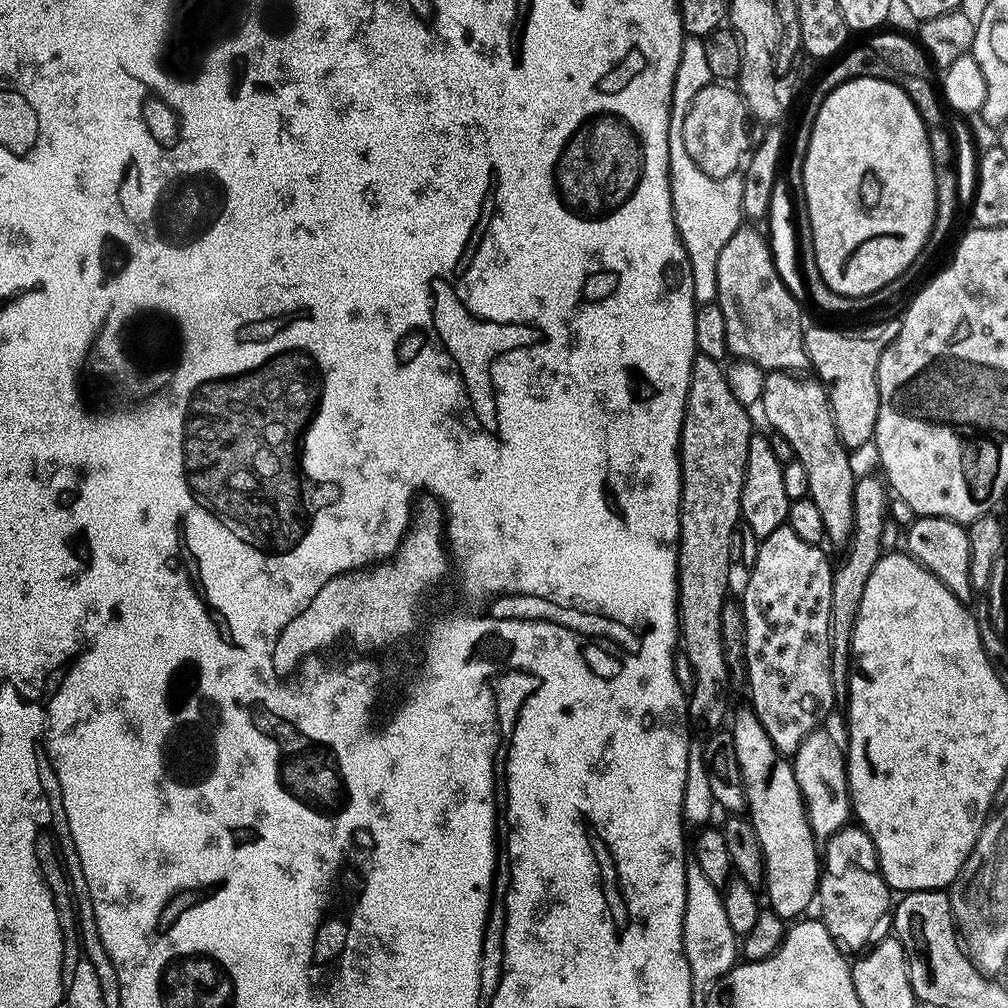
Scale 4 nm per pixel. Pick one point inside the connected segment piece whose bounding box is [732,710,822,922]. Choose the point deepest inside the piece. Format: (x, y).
(793, 866)

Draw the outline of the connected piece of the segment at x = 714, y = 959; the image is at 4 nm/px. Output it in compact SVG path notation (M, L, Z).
M699 862L689 863L688 897L684 915L684 953L692 971L693 981L697 985L719 985L738 964L738 937L731 929L730 918L727 917L725 897L721 889L716 888L719 888L717 881L704 873Z

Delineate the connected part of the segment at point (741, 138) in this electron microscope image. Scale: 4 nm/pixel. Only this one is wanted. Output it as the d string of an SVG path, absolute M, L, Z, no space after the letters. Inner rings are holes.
M713 82L696 94L680 131L686 150L707 177L725 180L735 176L745 163L749 144L750 113L740 92L731 85Z

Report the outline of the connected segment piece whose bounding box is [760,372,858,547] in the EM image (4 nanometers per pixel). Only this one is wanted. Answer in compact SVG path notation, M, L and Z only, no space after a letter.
M771 372L766 377L765 388L763 392L763 398L761 400L761 409L764 408L764 414L769 424L788 442L789 446L794 450L797 461L801 463L807 472L808 478L808 489L810 493L810 499L815 502L818 506L818 510L822 513L823 524L825 528L825 535L827 539L831 540L838 546L844 545L844 547L851 541L852 533L854 533L856 525L855 515L855 500L856 500L856 481L857 477L853 474L851 453L840 440L840 435L837 432L837 424L834 422L832 403L829 401L827 389L817 379L811 378L812 380L804 380L808 378L799 378L797 375L785 372Z

